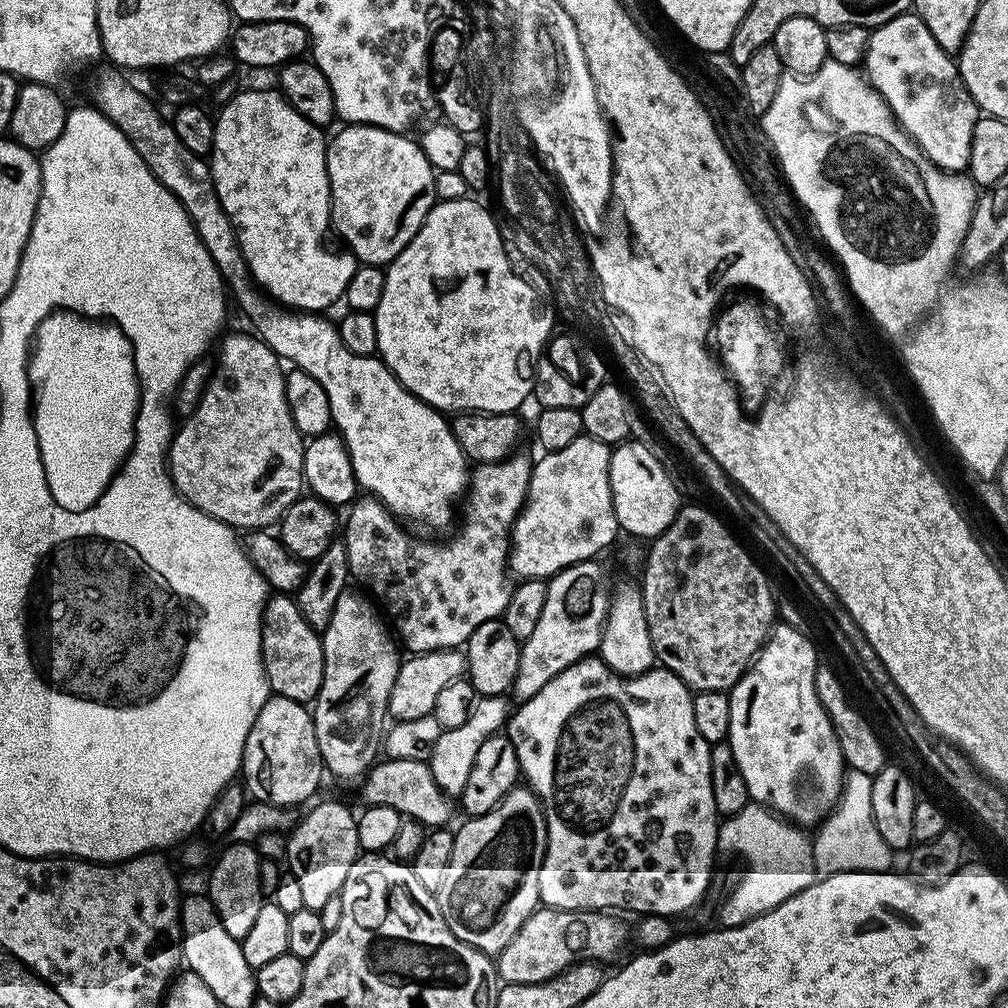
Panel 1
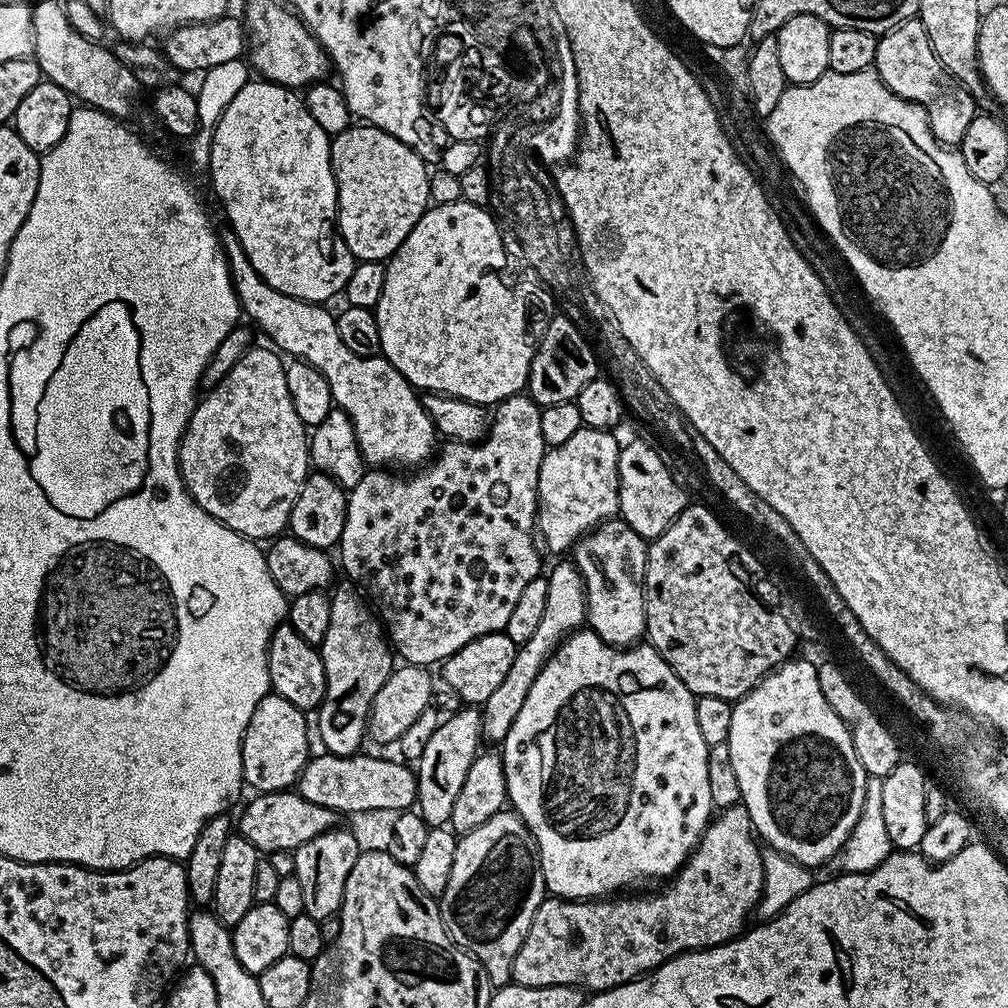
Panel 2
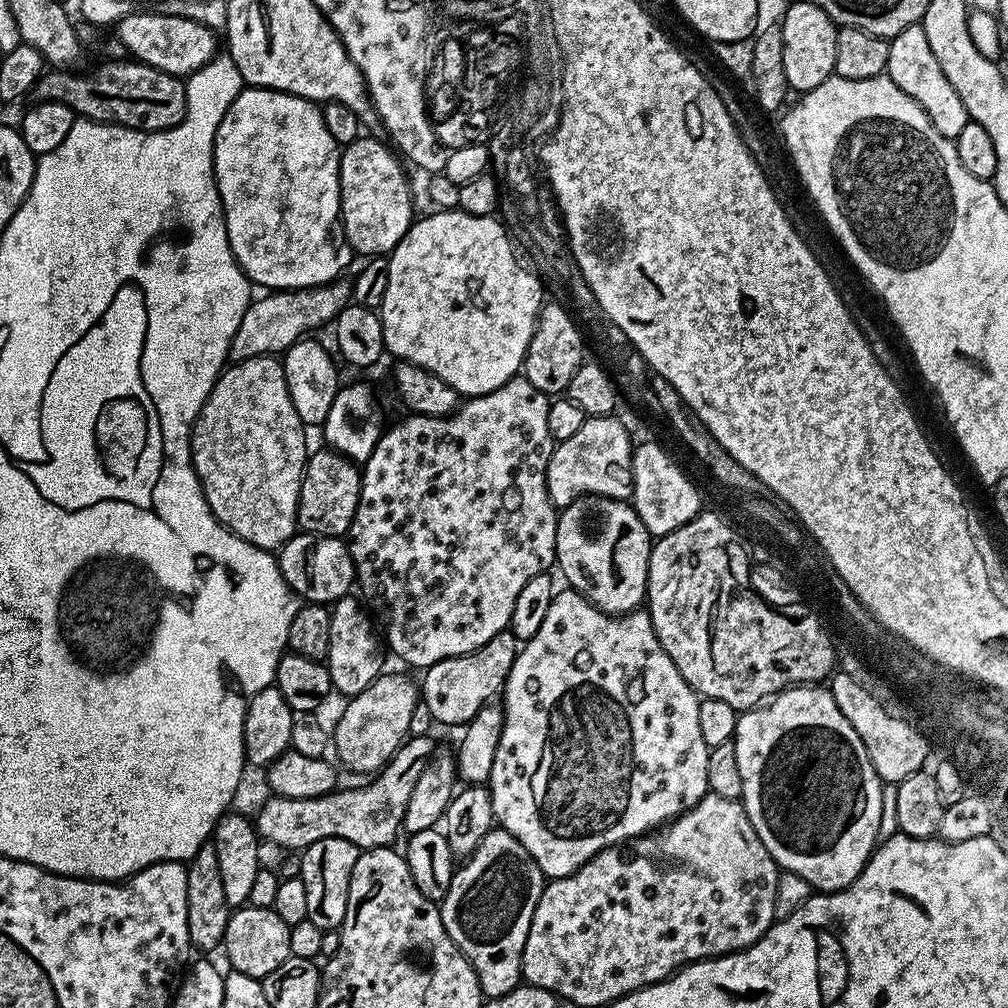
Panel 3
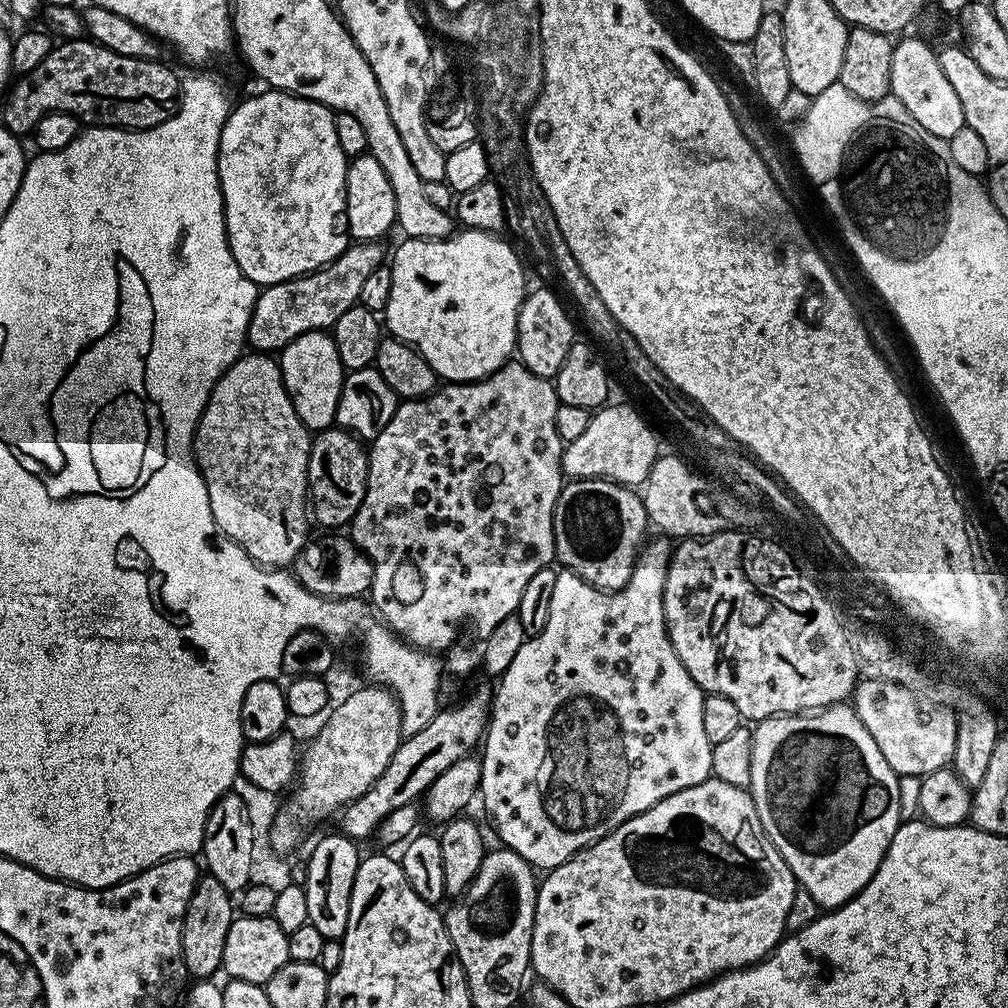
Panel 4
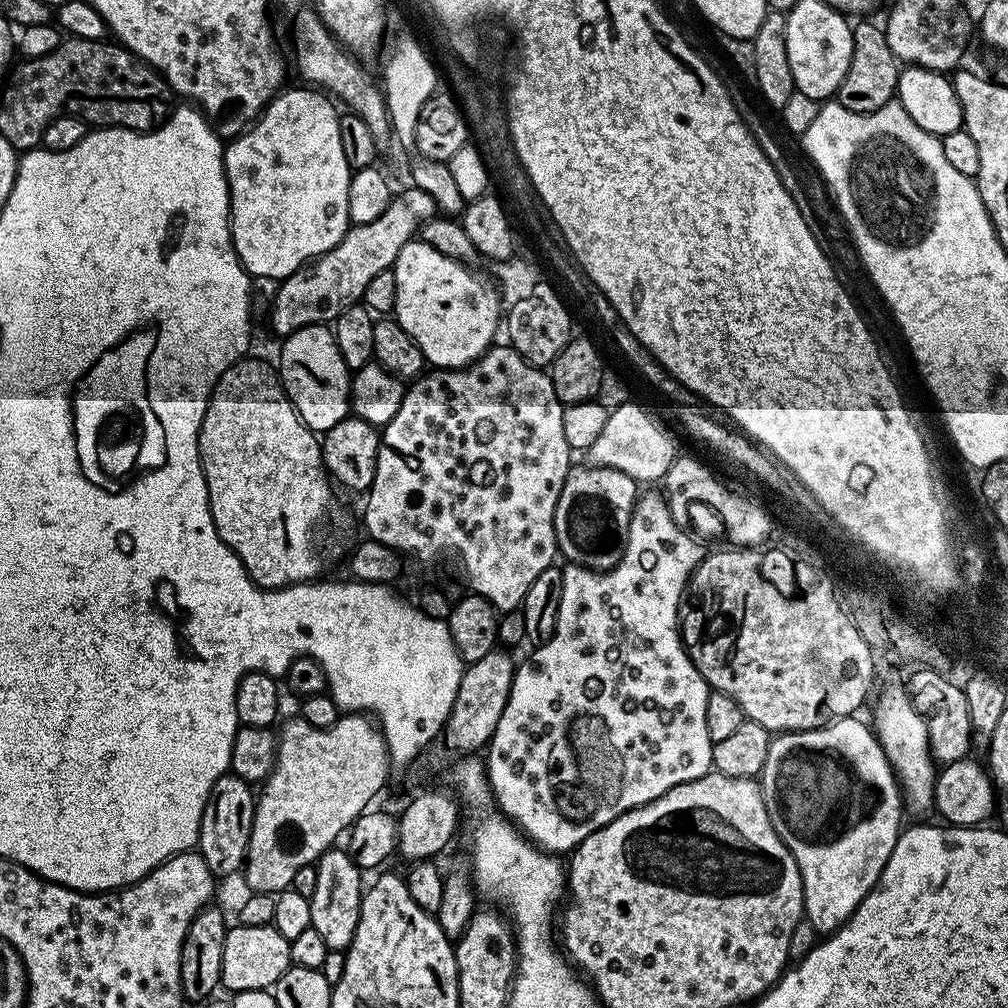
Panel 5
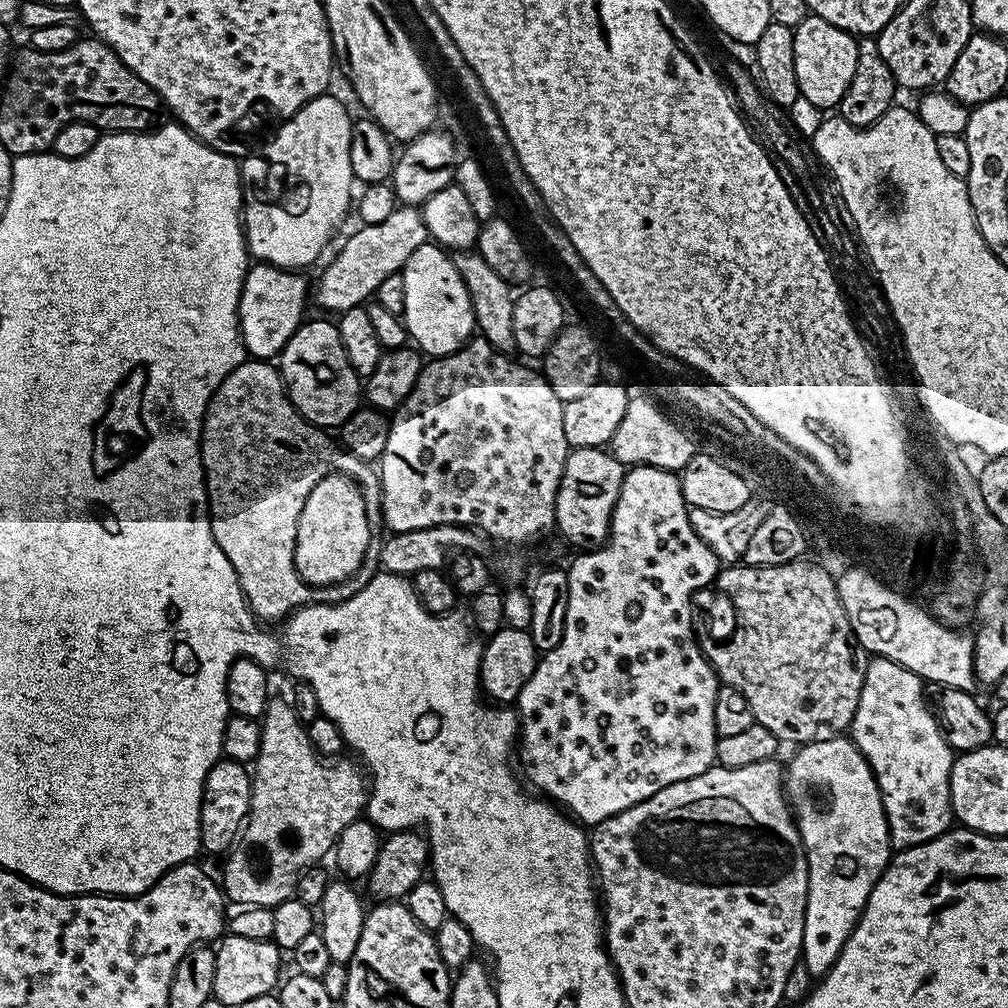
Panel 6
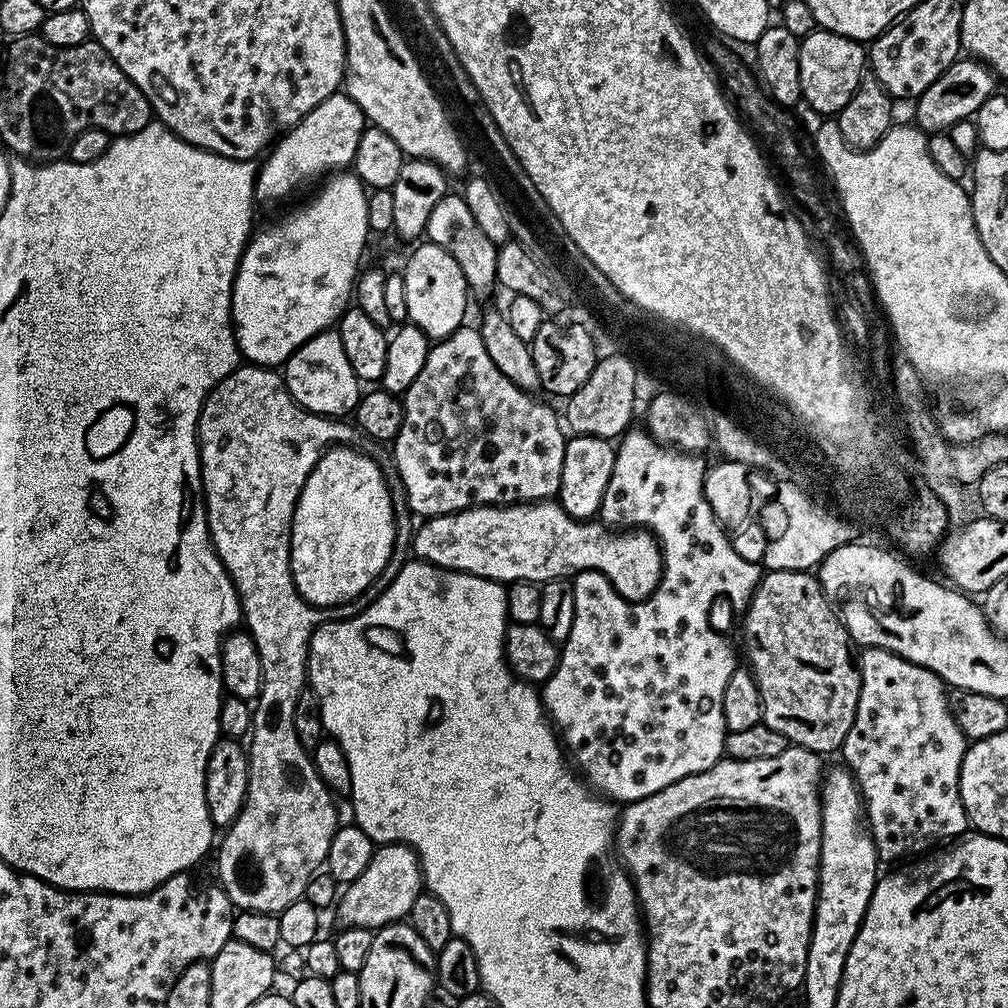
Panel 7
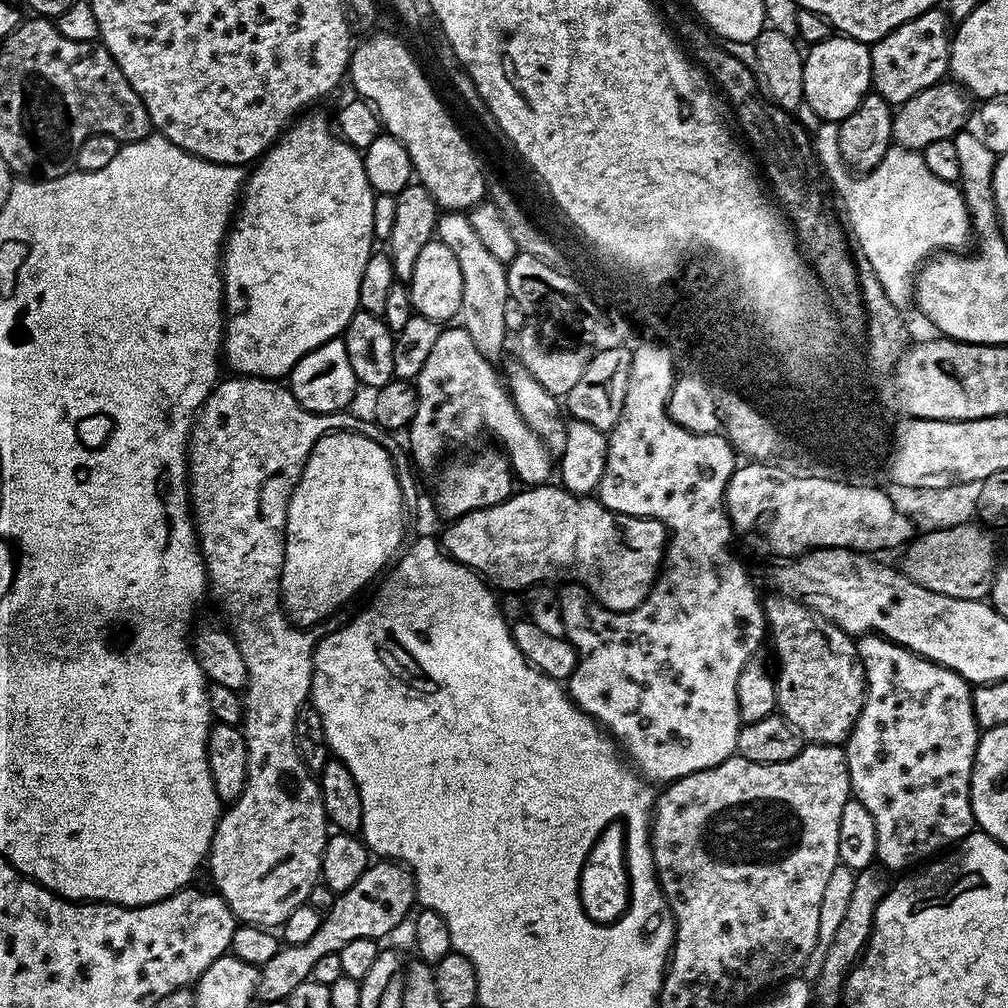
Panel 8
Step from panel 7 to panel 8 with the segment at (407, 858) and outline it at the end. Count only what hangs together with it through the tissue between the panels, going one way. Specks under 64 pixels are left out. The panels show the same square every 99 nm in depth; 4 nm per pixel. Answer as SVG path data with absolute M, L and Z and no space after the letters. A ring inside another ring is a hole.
M387 858L376 863L366 869L362 878L350 886L350 890L337 895L334 903L323 913L318 930L310 942L281 947L280 952L259 969L258 996L261 1001L287 1001L288 995L302 981L311 977L312 967L318 958L326 958L326 954L331 952L339 953L342 946L355 940L383 941L383 936L390 935L403 922L404 915L413 911L416 904L416 881L413 880L412 873L403 864Z

